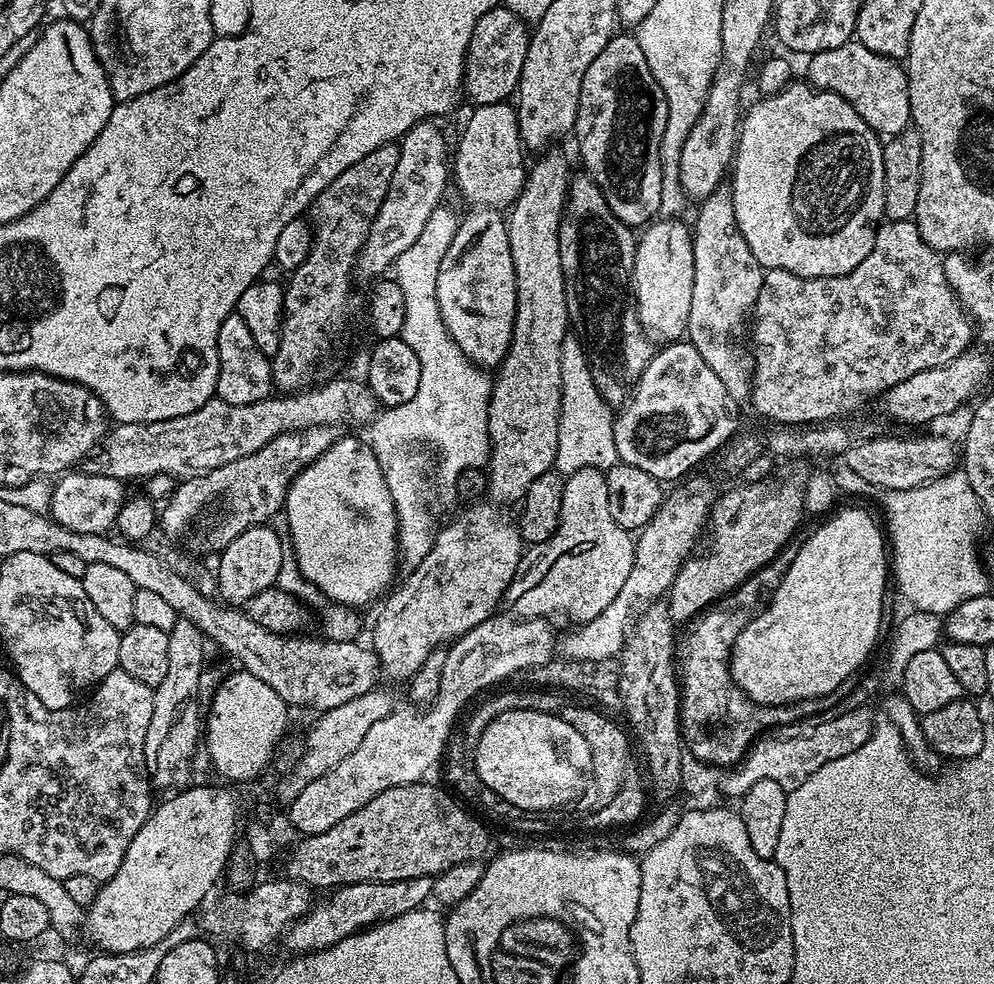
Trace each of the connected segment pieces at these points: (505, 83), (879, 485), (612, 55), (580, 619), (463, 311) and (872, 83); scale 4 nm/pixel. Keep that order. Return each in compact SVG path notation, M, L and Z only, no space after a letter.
M506 6L492 8L478 18L478 26L474 26L474 34L470 34L468 56L464 59L462 85L463 95L467 99L469 96L473 105L503 104L519 89L529 35L529 25Z
M880 436L877 440L861 439L842 453L842 464L854 470L876 490L910 490L929 480L942 478L958 464L958 448L944 436Z
M613 35L612 40L606 42L606 50L590 62L590 70L586 70L582 78L574 137L580 147L583 171L592 177L598 190L602 190L612 213L623 224L644 226L657 215L655 212L664 200L666 177L660 165L660 143L666 130L668 103L662 94L662 86L658 86L654 74L650 74L650 66L646 66L646 54L642 54L642 46L638 46L635 35L620 35Z
M583 468L577 472L567 473L562 490L562 510L560 521L554 534L543 544L531 545L521 555L516 577L504 591L503 603L508 604L507 611L520 618L553 618L559 612L568 612L573 625L579 626L598 618L622 590L626 574L634 560L634 540L630 533L618 526L610 518L610 502L606 502L606 478L599 468Z
M472 212L459 221L454 242L438 270L438 310L458 350L473 364L495 369L512 341L516 313L514 260L510 258L508 225L496 212Z
M855 38L842 46L834 46L834 50L813 52L807 57L807 60L807 83L820 89L821 92L833 92L846 98L846 102L850 102L850 106L854 106L854 110L858 110L858 114L866 122L866 126L873 128L881 137L896 136L912 124L908 73L897 61L890 60L882 54L874 54L874 50L866 50L866 46L862 46Z

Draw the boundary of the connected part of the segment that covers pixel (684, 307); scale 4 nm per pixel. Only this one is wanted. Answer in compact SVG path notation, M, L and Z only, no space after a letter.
M659 220L649 223L641 231L645 232L639 233L630 295L636 316L649 337L656 342L676 342L688 330L690 294L694 294L694 254L687 223L684 225L680 220Z

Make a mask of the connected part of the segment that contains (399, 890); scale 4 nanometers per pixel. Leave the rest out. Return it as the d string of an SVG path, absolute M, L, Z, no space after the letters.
M423 876L381 884L341 884L339 888L329 891L325 895L328 897L321 904L319 901L307 916L303 916L287 929L286 941L288 940L289 946L293 948L291 951L296 954L332 948L342 938L354 936L374 924L381 924L383 920L421 907L431 897L432 881L433 877Z

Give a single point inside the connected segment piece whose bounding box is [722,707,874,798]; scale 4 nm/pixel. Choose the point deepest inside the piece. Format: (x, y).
(789, 760)

